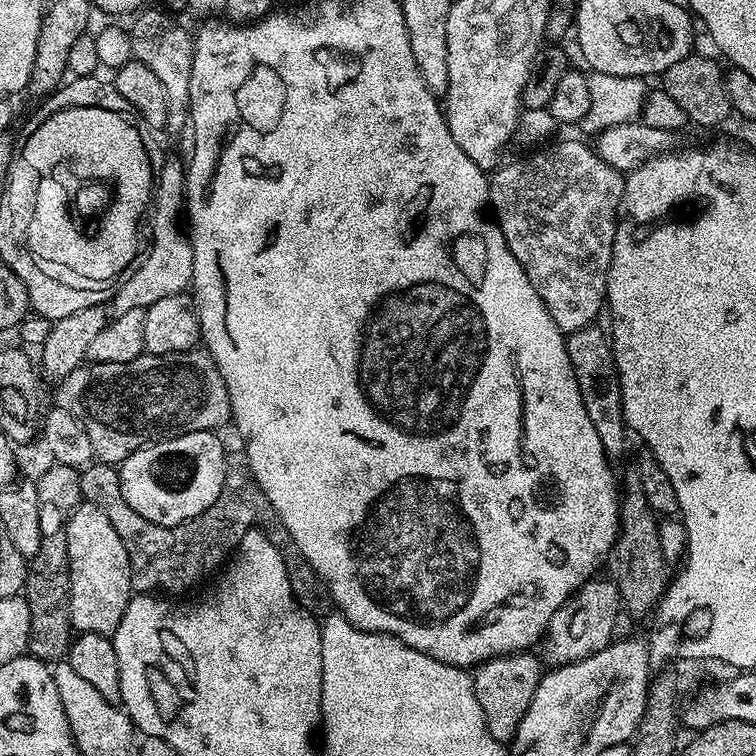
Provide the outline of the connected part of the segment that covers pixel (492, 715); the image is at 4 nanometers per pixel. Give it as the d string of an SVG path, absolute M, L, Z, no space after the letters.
M525 650L513 652L510 656L496 656L493 660L479 665L471 673L478 706L482 706L486 726L498 741L510 742L516 737L516 731L526 710L530 710L534 690L538 690L538 682L542 675L542 660L539 655L531 656L532 654L531 651Z

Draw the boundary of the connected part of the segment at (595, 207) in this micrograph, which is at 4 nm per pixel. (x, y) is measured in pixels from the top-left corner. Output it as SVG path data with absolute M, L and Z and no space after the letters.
M560 140L557 144L551 144L529 151L532 153L522 157L521 160L512 160L509 164L507 162L501 163L491 173L488 182L488 204L490 212L492 208L491 215L494 217L496 227L500 229L502 238L506 238L506 246L510 246L510 254L514 254L514 258L518 258L518 262L522 266L522 270L526 270L526 278L530 278L530 286L534 286L534 290L538 290L538 298L542 298L546 310L550 310L550 318L554 318L560 331L567 334L593 323L597 319L596 315L602 312L605 307L608 271L610 270L610 258L616 233L616 211L620 208L620 199L624 193L624 176L617 168L606 163L596 152L595 147L588 145L587 148L580 140Z

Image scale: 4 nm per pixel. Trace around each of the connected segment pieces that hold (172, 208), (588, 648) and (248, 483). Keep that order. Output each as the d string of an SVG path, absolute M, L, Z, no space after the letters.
M171 158L165 159L154 180L154 203L150 208L150 224L152 220L152 240L147 245L146 251L140 261L138 270L119 288L115 296L111 297L110 308L115 315L126 314L126 310L147 310L154 302L161 298L179 296L192 283L192 271L194 270L194 254L189 233L182 227L182 213L186 208L184 199L184 173L185 165Z
M600 579L587 580L567 602L554 610L548 631L542 637L542 660L545 665L573 664L576 660L590 658L590 654L598 654L598 650L612 643L612 627L616 624L616 615L622 612L622 601L615 579Z
M243 450L227 453L224 485L218 498L205 512L198 514L192 520L163 528L160 524L142 518L142 514L130 510L126 506L120 508L111 509L112 525L114 530L118 530L122 542L126 546L126 554L130 558L130 570L132 571L132 586L140 594L176 594L172 592L190 591L195 584L202 583L208 575L211 577L231 557L232 553L236 551L238 542L242 542L242 534L246 534L257 526L267 532L268 537L276 545L284 546L289 543L288 532L285 530L283 522L276 519L276 511L270 506L266 494L260 489L256 479L252 477L252 471L248 468L248 456Z

